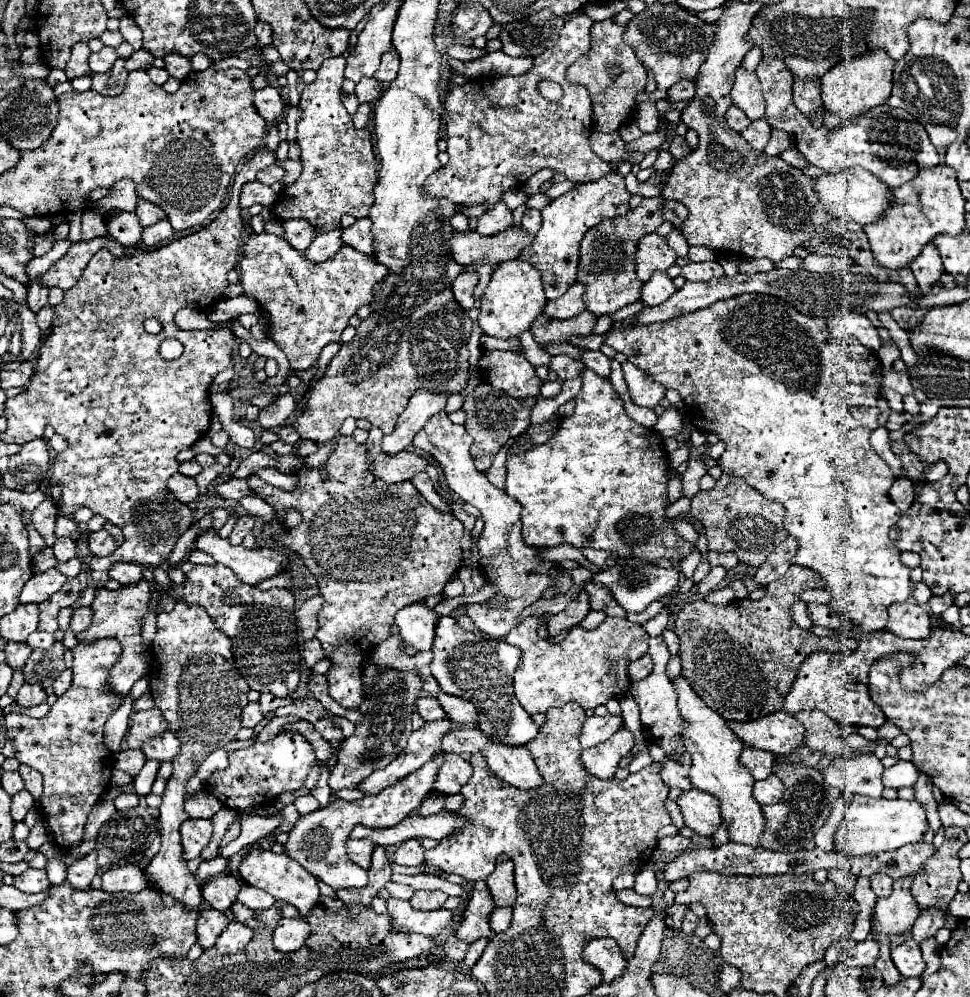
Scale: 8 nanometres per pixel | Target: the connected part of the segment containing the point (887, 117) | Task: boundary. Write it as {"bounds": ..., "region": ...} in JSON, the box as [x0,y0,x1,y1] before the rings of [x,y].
{"bounds":[755,60,927,186],"region":[[[761,60],[755,74],[763,86],[763,98],[767,102],[765,120],[771,124],[771,128],[789,132],[795,138],[797,150],[807,158],[809,164],[823,168],[831,174],[861,166],[873,172],[883,182],[889,182],[889,186],[901,186],[903,182],[915,178],[923,166],[927,166],[921,162],[925,158],[927,148],[923,146],[923,126],[919,126],[919,122],[905,110],[897,110],[883,104],[869,110],[867,116],[857,118],[857,122],[847,122],[845,126],[839,126],[835,130],[827,130],[823,126],[813,128],[809,118],[803,118],[803,114],[797,112],[797,108],[793,106],[793,76],[789,74],[789,70],[785,70],[785,66],[781,66],[781,62]]]}

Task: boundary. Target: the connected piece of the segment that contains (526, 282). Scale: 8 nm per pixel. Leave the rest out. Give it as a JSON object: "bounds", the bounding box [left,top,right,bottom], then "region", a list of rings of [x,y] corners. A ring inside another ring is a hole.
{"bounds":[477,260,547,340],"region":[[[521,260],[501,262],[495,268],[495,272],[491,276],[491,282],[481,296],[481,306],[479,306],[479,318],[477,320],[481,324],[481,330],[487,336],[509,340],[513,336],[521,336],[523,332],[531,330],[531,324],[543,314],[545,302],[547,302],[547,298],[543,294],[539,270],[535,270],[531,264],[521,262]]]}

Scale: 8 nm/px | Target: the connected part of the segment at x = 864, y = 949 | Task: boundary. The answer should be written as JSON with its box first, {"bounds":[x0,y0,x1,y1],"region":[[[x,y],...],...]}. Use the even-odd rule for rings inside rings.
{"bounds":[843,940,879,968],"region":[[[863,940],[853,950],[843,954],[843,962],[853,968],[873,966],[877,958],[879,958],[879,944],[875,940]]]}

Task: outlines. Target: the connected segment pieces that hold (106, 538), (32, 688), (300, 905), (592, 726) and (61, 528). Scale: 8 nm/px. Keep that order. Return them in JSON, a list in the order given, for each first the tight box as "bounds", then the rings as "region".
[{"bounds":[87,530,117,556],"region":[[[99,530],[99,532],[93,532],[87,536],[87,548],[93,556],[109,556],[109,554],[113,554],[113,550],[117,546],[105,530]]]},{"bounds":[17,684,47,706],"region":[[[23,684],[17,696],[17,704],[19,706],[39,706],[47,700],[45,688],[37,686],[37,684]]]},{"bounds":[239,849,319,914],"region":[[[255,849],[249,852],[239,866],[239,876],[245,878],[247,884],[265,890],[275,900],[283,900],[293,904],[301,914],[307,914],[319,900],[319,888],[315,878],[299,866],[297,860],[289,858],[287,854],[273,854],[271,850]]]},{"bounds":[581,716,623,748],"region":[[[591,716],[585,720],[583,732],[581,732],[581,744],[583,748],[591,748],[597,746],[599,742],[605,742],[609,736],[613,736],[617,730],[623,728],[623,716]]]},{"bounds":[55,516,79,540],"region":[[[57,516],[55,536],[69,536],[69,538],[73,538],[73,540],[79,540],[77,524],[75,524],[71,518],[67,518],[67,516]]]}]

